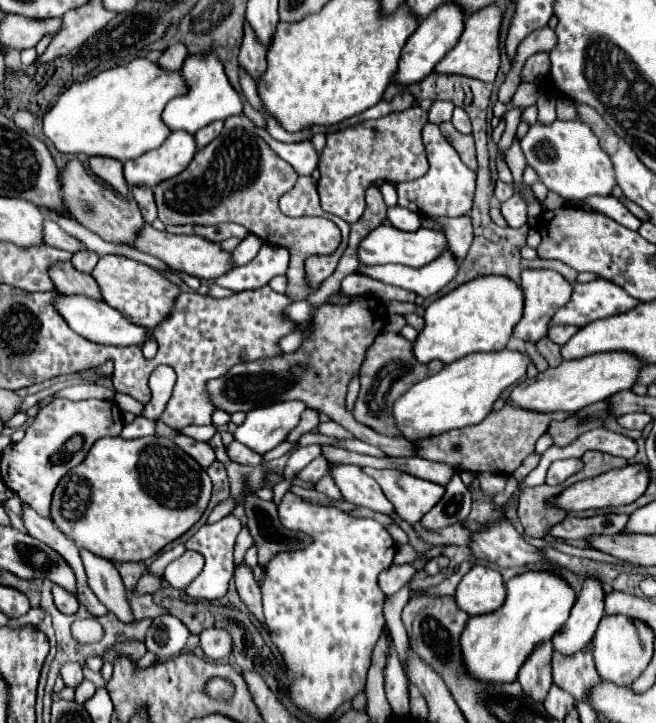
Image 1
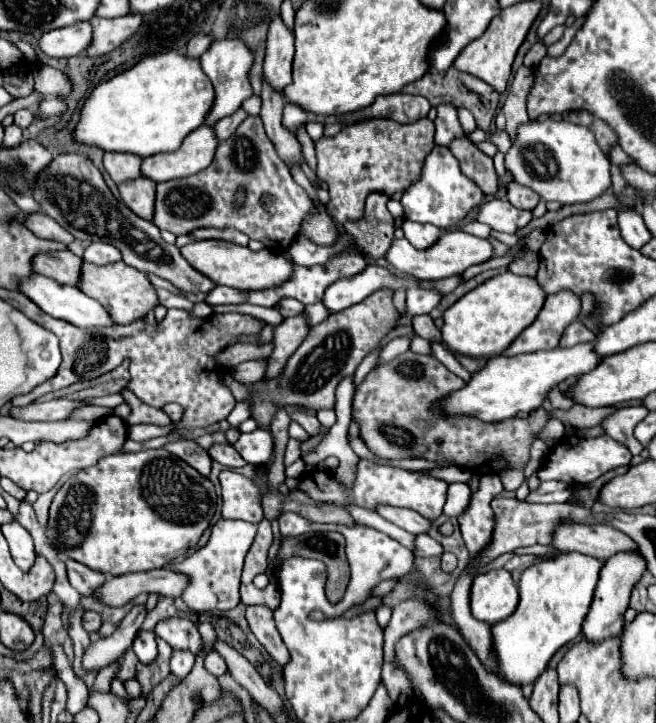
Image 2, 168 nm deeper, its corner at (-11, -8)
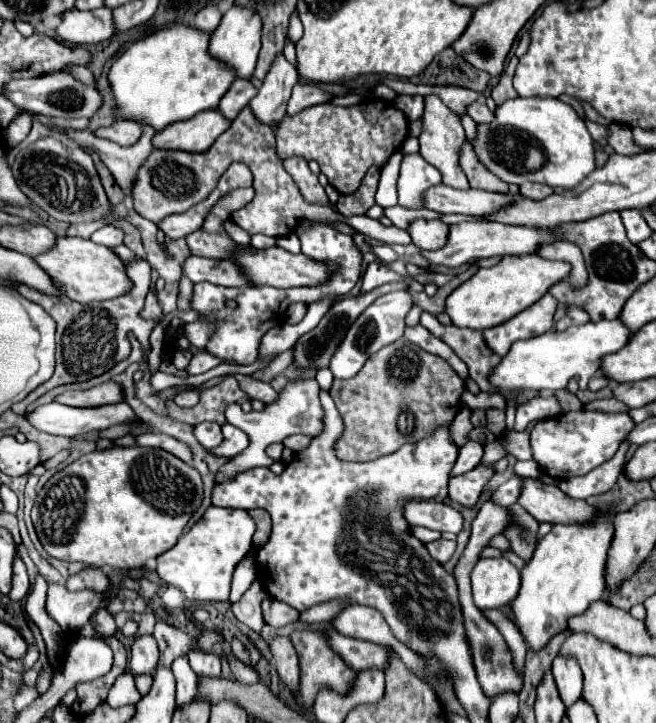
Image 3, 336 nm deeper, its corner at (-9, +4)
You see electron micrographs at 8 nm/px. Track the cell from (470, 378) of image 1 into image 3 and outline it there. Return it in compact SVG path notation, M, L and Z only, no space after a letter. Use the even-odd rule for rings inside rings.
M619 318L587 322L563 332L549 330L537 338L515 342L489 380L507 398L515 398L519 390L563 390L575 376L579 378L579 390L585 390L591 376L601 372L603 356L621 350L631 336L633 332Z

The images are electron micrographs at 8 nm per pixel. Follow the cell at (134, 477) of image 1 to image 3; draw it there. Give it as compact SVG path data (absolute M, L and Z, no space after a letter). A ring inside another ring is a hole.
M113 446L113 448L107 448L107 450L95 450L91 454L83 454L79 460L71 462L69 466L65 466L59 472L55 472L47 480L47 484L37 492L37 498L35 498L35 504L33 504L33 510L31 510L31 518L33 518L35 532L39 536L39 542L47 550L49 556L65 560L65 562L81 562L81 564L87 564L87 566L93 566L93 568L109 566L113 570L127 572L127 570L139 570L139 568L145 566L147 560L157 558L159 554L167 552L179 540L179 536L183 534L189 518L201 506L201 500L203 500L203 482L201 482L199 472L195 468L187 466L185 462L181 462L179 458L175 458L173 454L169 454L165 450L159 450L159 448L141 448L141 446L117 448L117 446Z

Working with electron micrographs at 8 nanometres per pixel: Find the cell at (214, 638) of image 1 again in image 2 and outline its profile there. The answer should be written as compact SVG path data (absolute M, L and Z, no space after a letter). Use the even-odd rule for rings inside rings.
M211 650L211 652L205 656L205 668L207 668L207 672L211 672L213 676L221 676L221 674L227 672L227 662L225 662L225 658L223 658L219 652Z

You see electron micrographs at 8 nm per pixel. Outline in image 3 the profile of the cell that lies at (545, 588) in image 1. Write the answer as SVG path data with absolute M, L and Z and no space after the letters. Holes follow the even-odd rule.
M615 506L601 510L583 524L557 524L541 538L533 558L521 572L521 590L513 600L517 626L525 642L537 650L557 632L567 630L567 616L583 614L591 602L601 600L605 590L605 564L613 540Z

